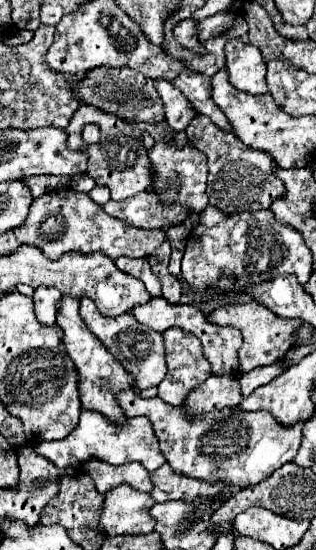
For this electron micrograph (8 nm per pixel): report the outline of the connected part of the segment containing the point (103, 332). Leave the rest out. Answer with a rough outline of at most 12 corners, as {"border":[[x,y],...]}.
{"border":[[89,297],[81,317],[135,377],[157,387],[165,373],[163,335],[131,313],[105,317]]}

